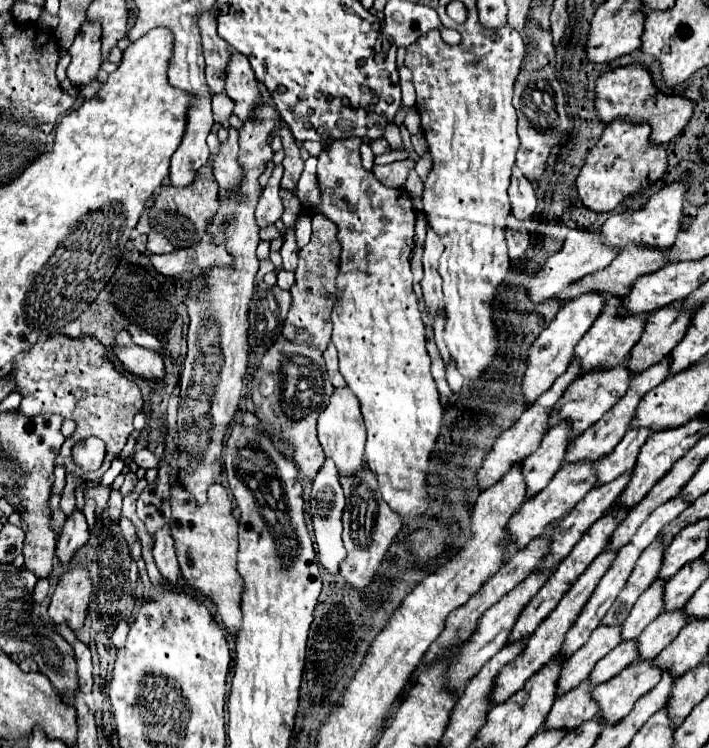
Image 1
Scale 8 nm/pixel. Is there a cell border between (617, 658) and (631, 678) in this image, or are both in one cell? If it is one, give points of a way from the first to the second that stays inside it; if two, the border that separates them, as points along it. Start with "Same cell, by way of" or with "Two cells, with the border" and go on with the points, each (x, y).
Two cells, with the border (592, 689), (608, 683), (609, 680), (620, 675), (622, 671), (625, 671), (625, 668), (628, 668), (636, 661)

